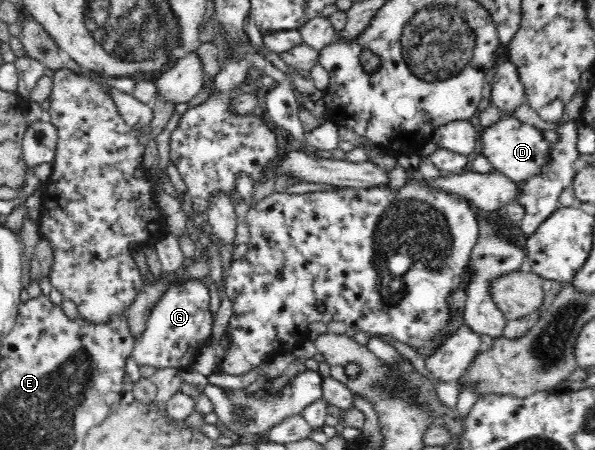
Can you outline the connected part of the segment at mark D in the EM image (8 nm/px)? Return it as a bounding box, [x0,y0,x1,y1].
[480,117,552,185]

